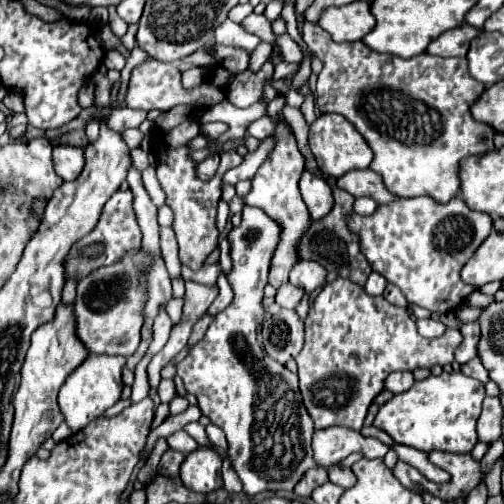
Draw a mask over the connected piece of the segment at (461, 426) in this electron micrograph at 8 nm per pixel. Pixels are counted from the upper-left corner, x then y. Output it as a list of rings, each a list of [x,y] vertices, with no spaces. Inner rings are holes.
[[[465,374],[429,376],[415,382],[413,388],[395,394],[387,404],[383,404],[375,416],[375,426],[385,430],[395,442],[413,446],[421,452],[445,450],[467,454],[477,444],[477,418],[481,414],[481,402],[485,398],[485,386],[475,378]]]

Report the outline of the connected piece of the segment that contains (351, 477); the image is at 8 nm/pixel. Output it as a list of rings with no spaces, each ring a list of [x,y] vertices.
[[[329,466],[327,472],[331,474],[331,482],[337,484],[337,486],[341,486],[341,488],[345,488],[345,490],[347,490],[349,486],[355,486],[355,482],[357,482],[357,478],[355,478],[355,474],[353,474],[351,468]]]

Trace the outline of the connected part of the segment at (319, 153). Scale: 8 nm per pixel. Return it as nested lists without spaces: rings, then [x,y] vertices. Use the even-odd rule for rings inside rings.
[[[321,114],[309,126],[309,146],[317,158],[321,172],[325,172],[333,178],[341,178],[343,174],[347,174],[351,170],[367,170],[369,162],[373,160],[373,152],[367,146],[365,138],[339,114]]]

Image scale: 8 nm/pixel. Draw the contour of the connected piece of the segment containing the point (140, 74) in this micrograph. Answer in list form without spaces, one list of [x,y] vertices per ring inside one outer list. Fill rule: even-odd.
[[[145,62],[141,66],[135,66],[129,78],[127,94],[125,94],[125,106],[129,108],[141,108],[141,110],[169,110],[177,104],[203,104],[203,106],[213,106],[225,98],[223,90],[215,88],[211,82],[203,82],[197,88],[185,90],[181,86],[181,74],[175,64],[161,64],[161,62]]]

